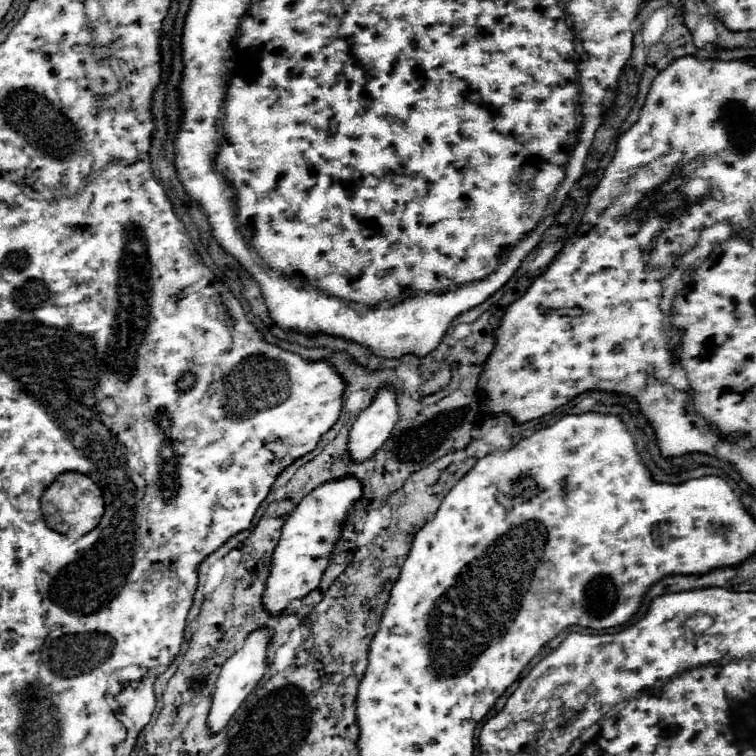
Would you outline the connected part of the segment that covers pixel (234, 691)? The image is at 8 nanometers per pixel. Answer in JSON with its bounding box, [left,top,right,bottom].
[208,627,270,733]

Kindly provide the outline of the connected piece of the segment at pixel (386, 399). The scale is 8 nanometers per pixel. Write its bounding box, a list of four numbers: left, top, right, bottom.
[348,385,398,461]

